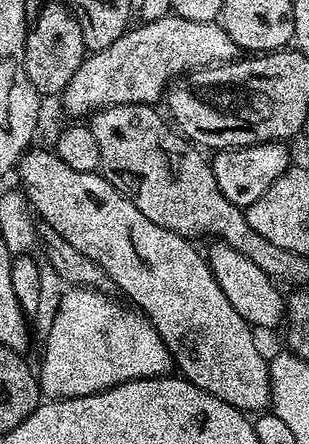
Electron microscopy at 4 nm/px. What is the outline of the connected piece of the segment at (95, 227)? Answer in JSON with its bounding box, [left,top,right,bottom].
[17,146,271,414]

